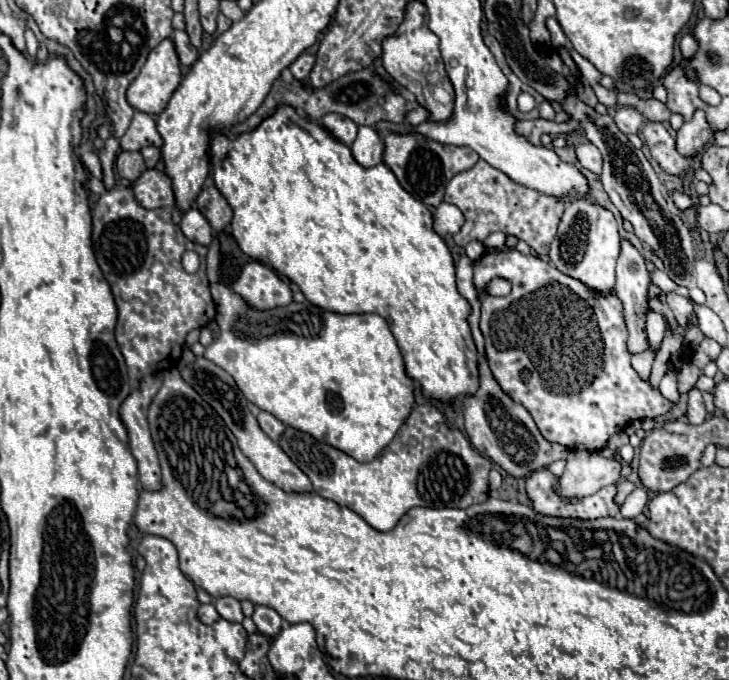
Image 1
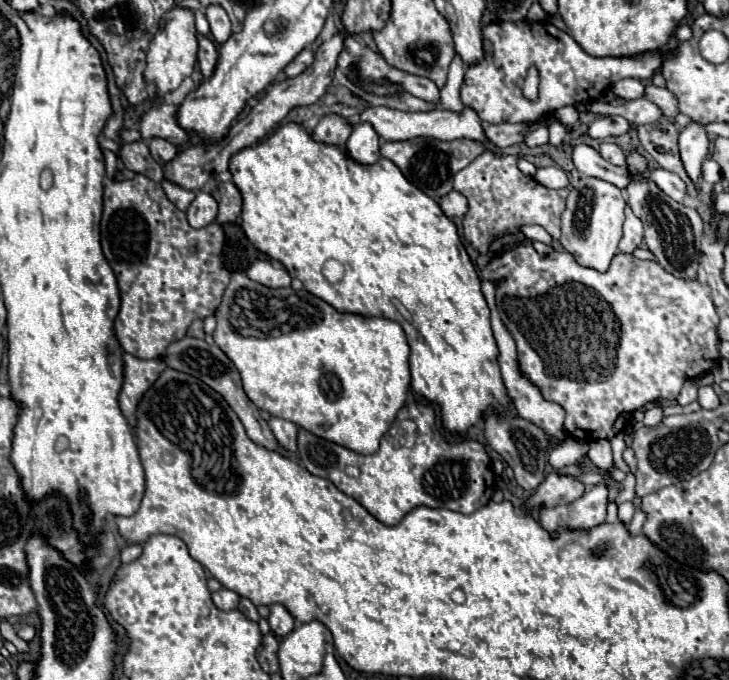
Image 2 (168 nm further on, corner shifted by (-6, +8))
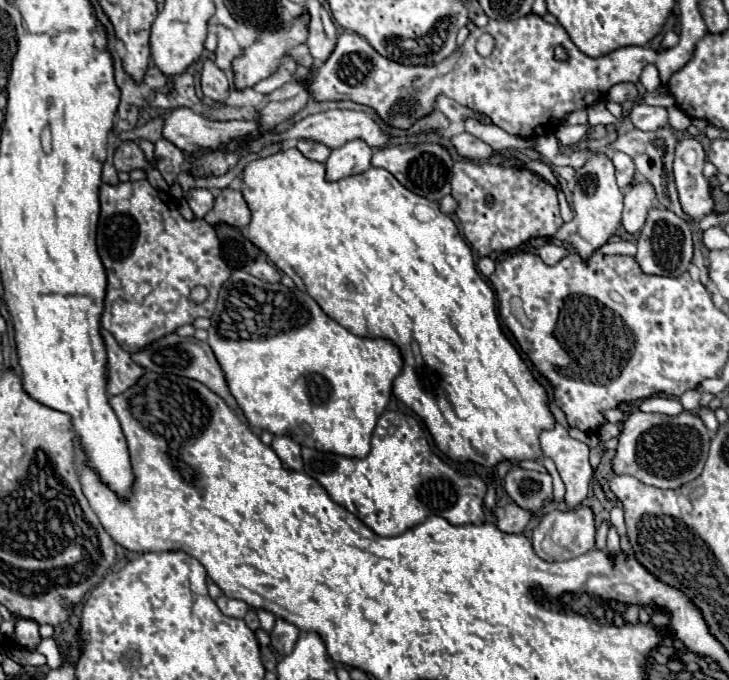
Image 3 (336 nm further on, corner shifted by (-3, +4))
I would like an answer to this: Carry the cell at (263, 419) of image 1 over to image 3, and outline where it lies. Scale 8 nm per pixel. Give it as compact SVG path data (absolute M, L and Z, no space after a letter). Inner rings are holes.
M275 436L273 438L273 450L277 452L279 460L283 462L283 468L299 472L303 470L303 460L301 460L301 446L297 442L293 442L287 436Z

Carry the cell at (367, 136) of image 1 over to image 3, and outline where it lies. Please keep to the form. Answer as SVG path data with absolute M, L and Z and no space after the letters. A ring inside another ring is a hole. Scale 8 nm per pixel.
M351 140L345 146L331 150L331 156L325 162L327 182L335 182L369 170L371 154L373 150L363 140Z

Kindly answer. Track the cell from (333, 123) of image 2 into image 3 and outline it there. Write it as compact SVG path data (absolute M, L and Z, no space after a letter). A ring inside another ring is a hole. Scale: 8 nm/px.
M299 140L297 146L295 146L305 158L309 160L315 160L315 162L325 162L327 156L331 154L331 150L323 144L317 144L317 142L309 142L309 140Z

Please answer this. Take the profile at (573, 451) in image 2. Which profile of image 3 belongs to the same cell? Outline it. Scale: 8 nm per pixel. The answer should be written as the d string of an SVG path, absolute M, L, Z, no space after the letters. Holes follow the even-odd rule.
M569 428L568 433L572 438L583 441L585 444L587 444L590 450L590 464L592 467L594 467L593 469L596 469L598 467L603 452L605 450L616 450L618 444L618 437L603 442L597 439L595 433L583 432L577 428Z

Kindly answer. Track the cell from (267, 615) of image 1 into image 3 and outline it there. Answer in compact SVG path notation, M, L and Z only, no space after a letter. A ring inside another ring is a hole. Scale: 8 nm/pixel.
M277 620L273 632L271 632L271 646L281 654L285 656L287 652L291 652L291 648L295 646L295 640L299 638L299 628L285 622L285 620Z

